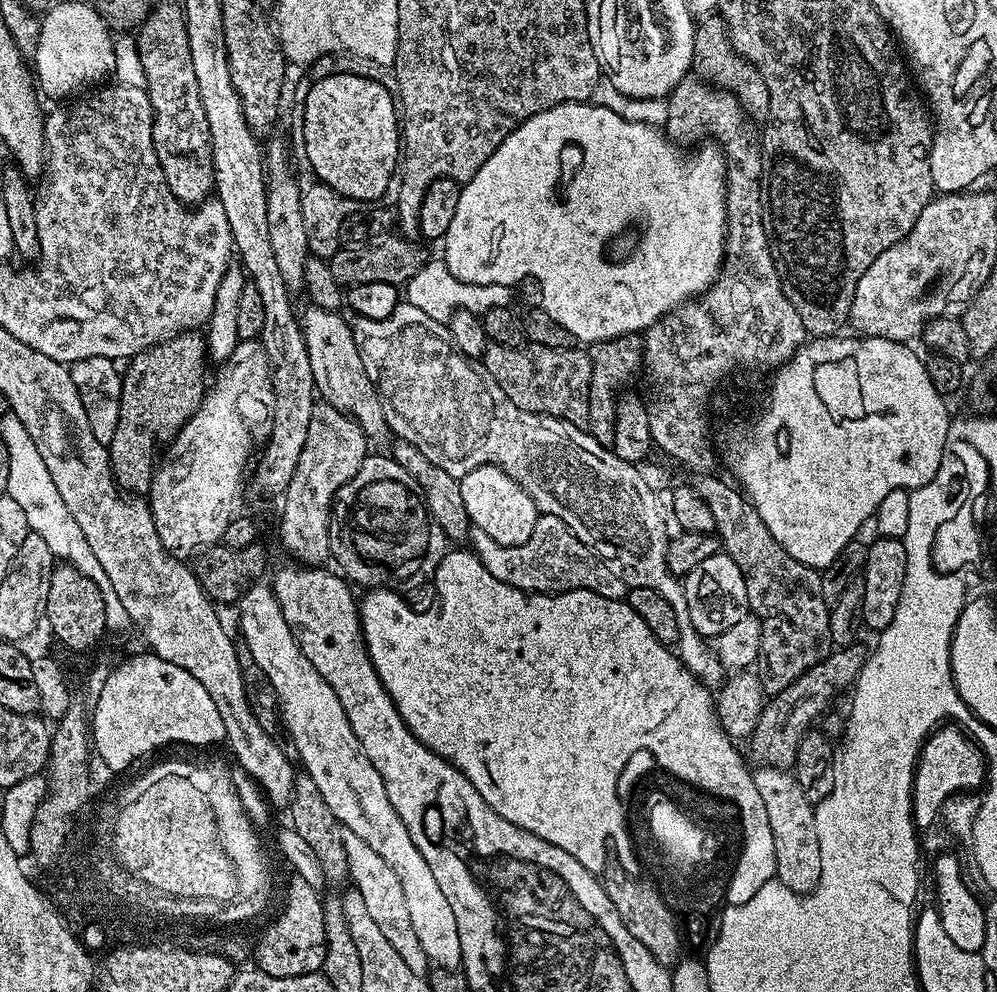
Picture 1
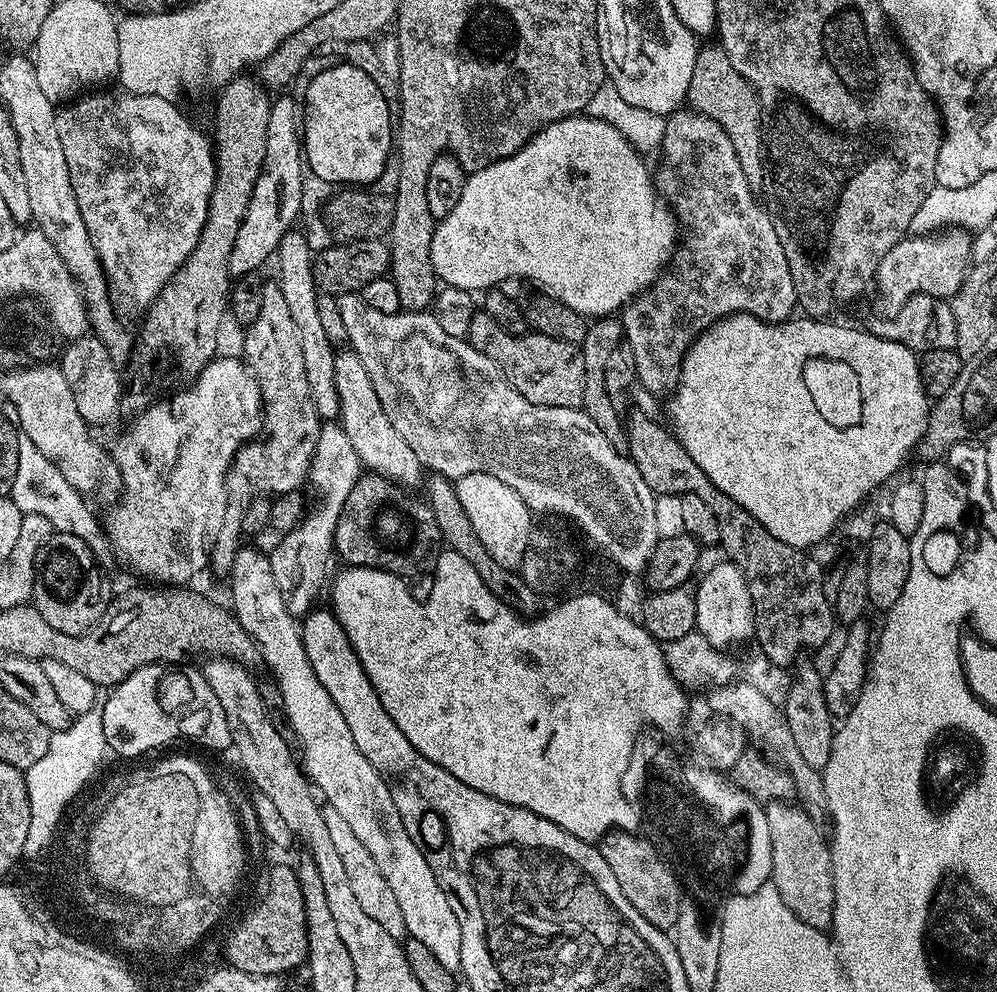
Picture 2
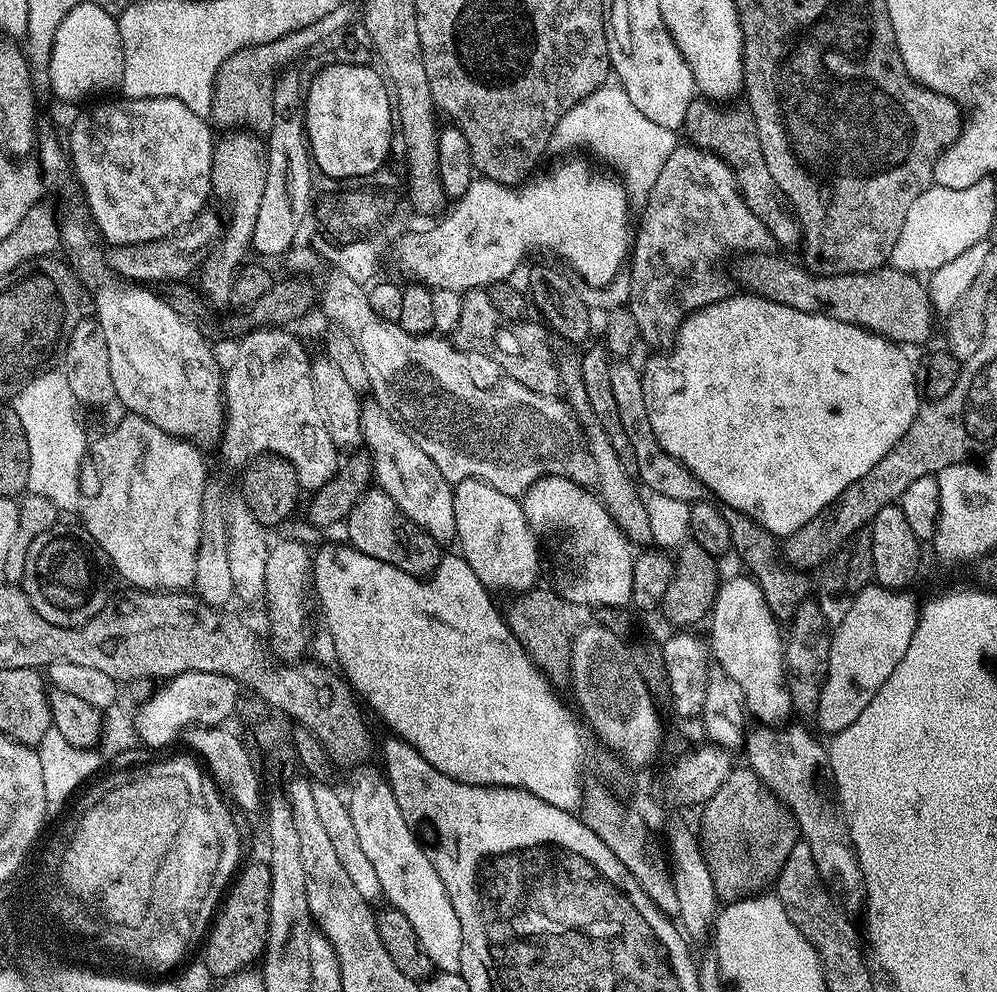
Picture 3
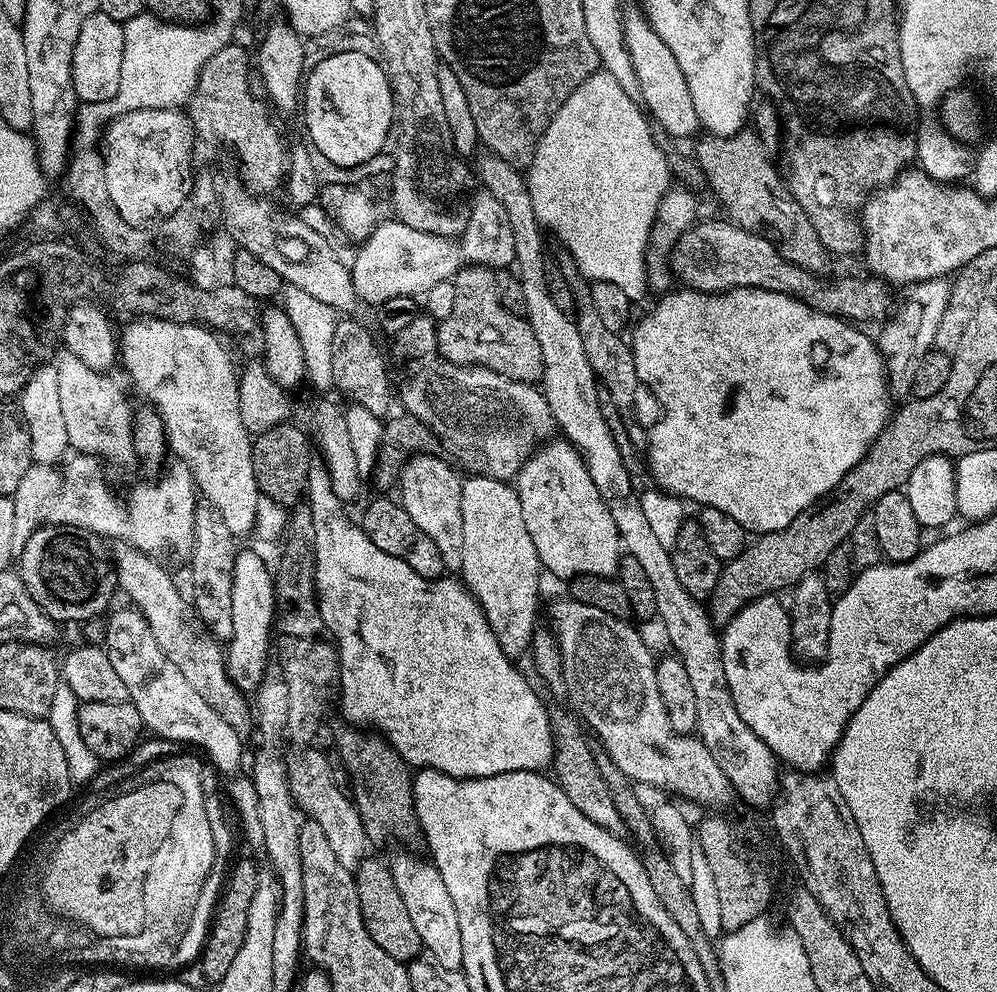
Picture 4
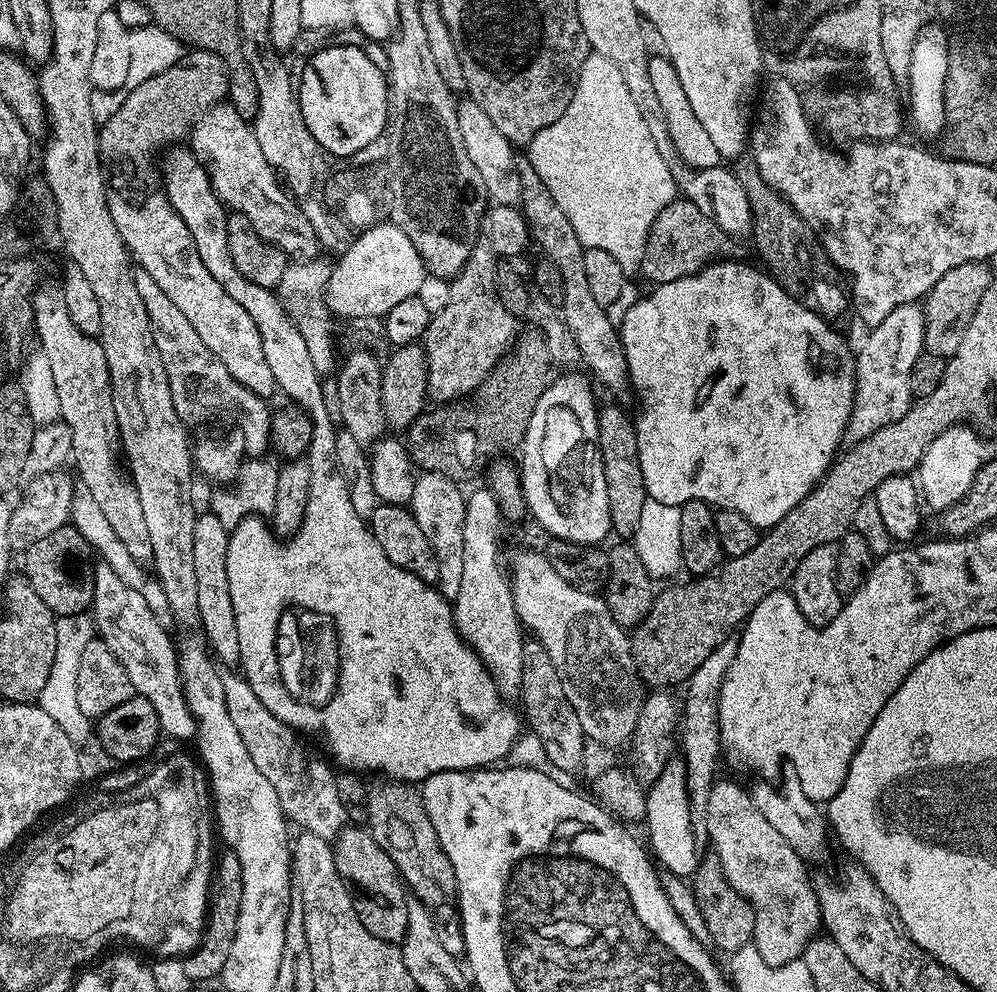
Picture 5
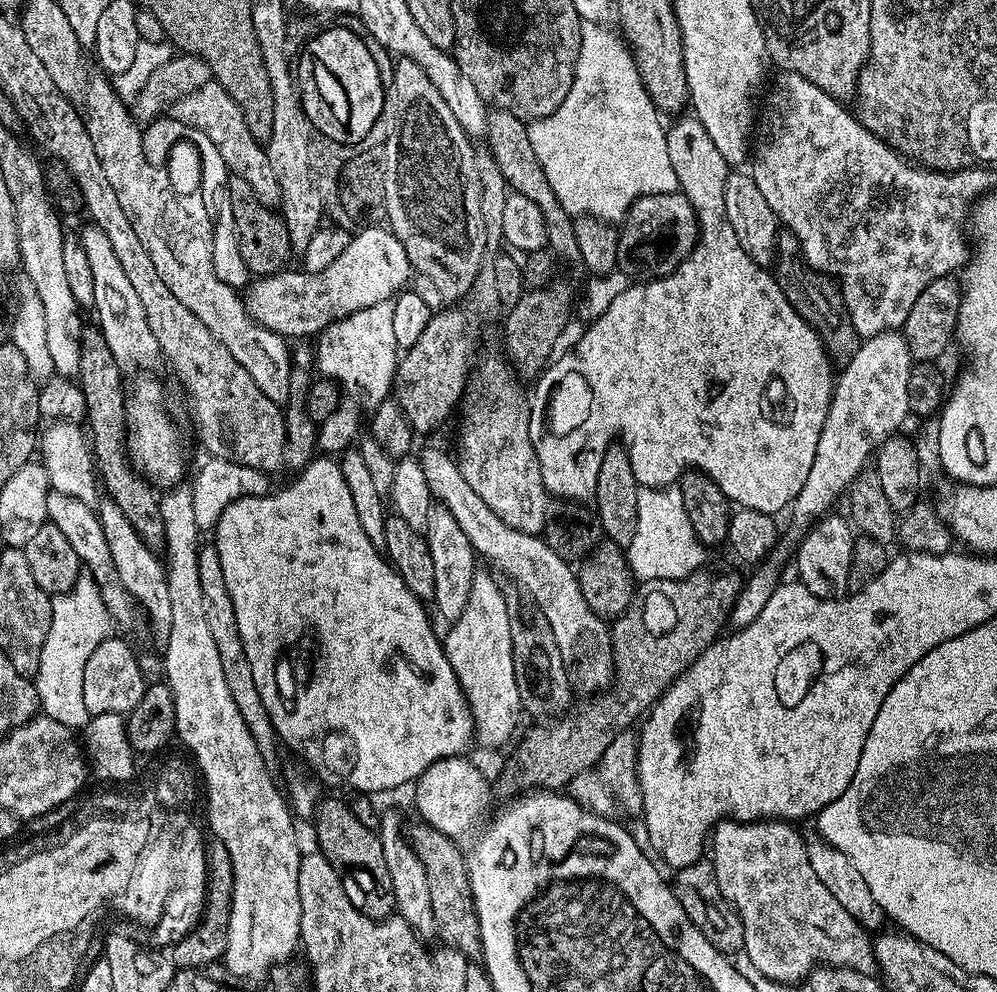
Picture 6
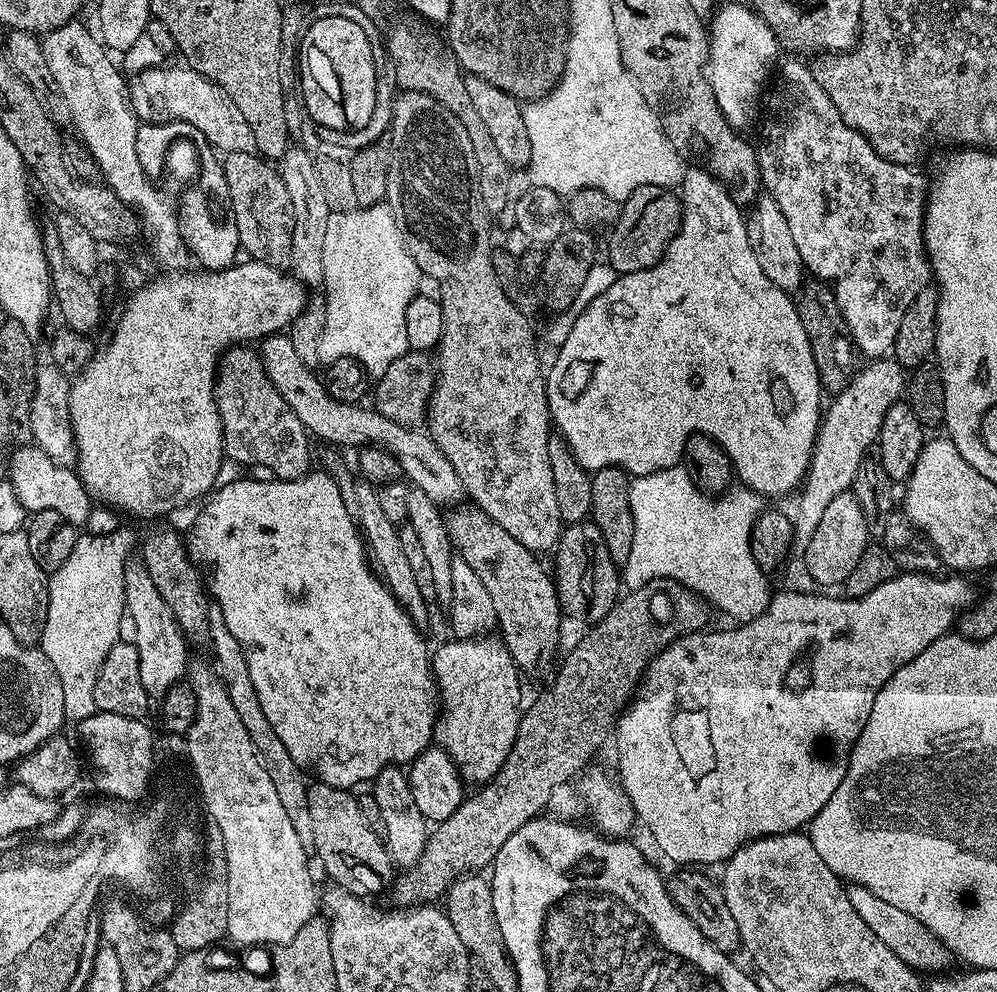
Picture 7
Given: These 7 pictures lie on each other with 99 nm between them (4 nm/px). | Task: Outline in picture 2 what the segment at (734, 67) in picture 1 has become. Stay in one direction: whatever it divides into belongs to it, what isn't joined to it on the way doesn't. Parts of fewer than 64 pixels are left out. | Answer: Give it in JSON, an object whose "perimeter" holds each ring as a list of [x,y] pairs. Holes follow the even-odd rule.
{"perimeter":[[[708,42],[696,53],[694,74],[690,74],[687,107],[693,112],[702,114],[722,126],[726,134],[730,134],[730,142],[734,142],[734,154],[738,154],[738,162],[742,162],[742,174],[753,186],[760,186],[764,176],[766,180],[766,157],[764,155],[764,137],[762,135],[762,113],[760,99],[754,86],[726,58],[724,49],[719,43]]]}

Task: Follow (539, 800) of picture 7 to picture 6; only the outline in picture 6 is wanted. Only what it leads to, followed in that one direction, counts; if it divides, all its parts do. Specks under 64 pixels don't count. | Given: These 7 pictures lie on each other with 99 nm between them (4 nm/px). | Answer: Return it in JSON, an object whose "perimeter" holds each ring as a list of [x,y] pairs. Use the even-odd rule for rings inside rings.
{"perimeter":[[[709,570],[693,572],[684,580],[645,580],[635,589],[632,604],[621,616],[611,621],[612,659],[614,661],[614,689],[589,699],[585,708],[577,707],[567,714],[553,719],[545,728],[532,728],[508,765],[494,780],[494,788],[507,798],[516,798],[533,790],[560,790],[578,774],[595,769],[610,742],[622,731],[631,729],[662,698],[662,694],[680,675],[718,639],[729,623],[732,608],[742,587],[741,577],[732,572],[720,572],[715,576]]]}

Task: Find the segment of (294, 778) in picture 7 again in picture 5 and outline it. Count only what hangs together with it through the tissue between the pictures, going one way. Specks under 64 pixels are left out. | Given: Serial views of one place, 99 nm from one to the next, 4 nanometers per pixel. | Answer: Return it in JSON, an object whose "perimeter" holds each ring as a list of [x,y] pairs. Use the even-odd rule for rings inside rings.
{"perimeter":[[[211,510],[201,511],[194,522],[194,575],[198,582],[198,628],[204,631],[203,639],[210,649],[211,655],[225,669],[236,670],[240,667],[238,654],[238,625],[234,619],[234,602],[230,602],[230,582],[226,579],[226,550],[230,531],[218,520]]]}

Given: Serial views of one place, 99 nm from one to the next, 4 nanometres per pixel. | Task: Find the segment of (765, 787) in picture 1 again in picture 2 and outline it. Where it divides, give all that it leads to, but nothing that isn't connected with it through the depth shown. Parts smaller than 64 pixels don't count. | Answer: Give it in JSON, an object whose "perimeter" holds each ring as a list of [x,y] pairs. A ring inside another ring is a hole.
{"perimeter":[[[774,800],[767,805],[772,847],[772,879],[782,902],[794,910],[804,924],[821,930],[831,929],[834,910],[834,878],[832,877],[832,849],[820,833],[815,819],[799,803]]]}

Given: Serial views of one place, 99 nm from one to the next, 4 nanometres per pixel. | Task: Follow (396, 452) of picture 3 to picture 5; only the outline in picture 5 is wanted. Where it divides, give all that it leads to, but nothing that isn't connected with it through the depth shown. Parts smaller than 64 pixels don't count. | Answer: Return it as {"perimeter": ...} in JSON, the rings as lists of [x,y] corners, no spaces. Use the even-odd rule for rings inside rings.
{"perimeter":[[[424,472],[417,475],[410,505],[413,518],[422,534],[426,534],[426,542],[430,542],[430,550],[434,550],[434,558],[438,558],[436,584],[449,602],[455,601],[462,586],[462,526],[466,522],[466,496],[460,493],[460,488],[457,481],[442,474]]]}

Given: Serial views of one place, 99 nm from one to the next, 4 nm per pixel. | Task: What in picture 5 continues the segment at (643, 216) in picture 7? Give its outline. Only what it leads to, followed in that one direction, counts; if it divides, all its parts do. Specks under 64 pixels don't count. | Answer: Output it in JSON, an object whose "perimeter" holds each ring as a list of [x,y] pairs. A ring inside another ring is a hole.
{"perimeter":[[[677,198],[671,200],[654,218],[638,272],[652,280],[653,285],[674,282],[678,278],[693,276],[715,261],[731,257],[732,244],[733,237],[728,236],[710,218],[706,218],[706,214],[702,214],[694,202]]]}

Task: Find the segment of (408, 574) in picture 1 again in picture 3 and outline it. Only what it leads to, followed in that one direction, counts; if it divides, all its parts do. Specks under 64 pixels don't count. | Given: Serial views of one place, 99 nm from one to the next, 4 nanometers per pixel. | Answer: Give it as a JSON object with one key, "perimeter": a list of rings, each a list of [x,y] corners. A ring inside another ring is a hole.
{"perimeter":[[[372,486],[361,494],[348,514],[346,526],[346,540],[351,547],[357,548],[362,554],[370,554],[370,558],[378,558],[378,562],[390,562],[390,566],[398,566],[398,570],[408,572],[411,576],[427,577],[440,565],[441,545],[425,528],[406,518],[394,498],[390,498],[390,494],[383,492],[379,486]]]}

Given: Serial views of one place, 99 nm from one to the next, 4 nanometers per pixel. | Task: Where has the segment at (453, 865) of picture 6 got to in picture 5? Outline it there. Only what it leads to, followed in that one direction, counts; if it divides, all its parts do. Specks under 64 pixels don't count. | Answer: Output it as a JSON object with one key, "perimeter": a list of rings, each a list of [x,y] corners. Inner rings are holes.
{"perimeter":[[[377,780],[380,781],[371,781],[367,787],[368,833],[386,850],[390,862],[400,871],[407,891],[415,899],[432,910],[451,905],[456,898],[454,868],[442,850],[442,842],[438,842],[438,834],[434,834],[434,824],[430,822],[430,814],[426,814],[421,789],[403,781]]]}

